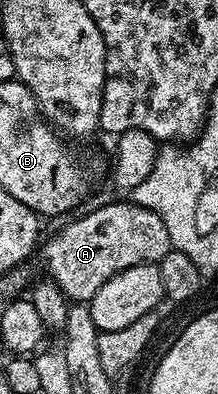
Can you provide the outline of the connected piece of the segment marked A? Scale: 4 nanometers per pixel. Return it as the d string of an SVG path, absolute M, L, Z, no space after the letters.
M132 201L105 203L80 215L73 217L78 219L70 218L70 223L46 243L44 240L39 251L53 274L50 275L52 282L57 283L65 298L73 303L88 304L115 273L123 273L123 269L131 269L131 265L158 263L171 250L167 225L163 225L159 213L151 213L151 209Z

